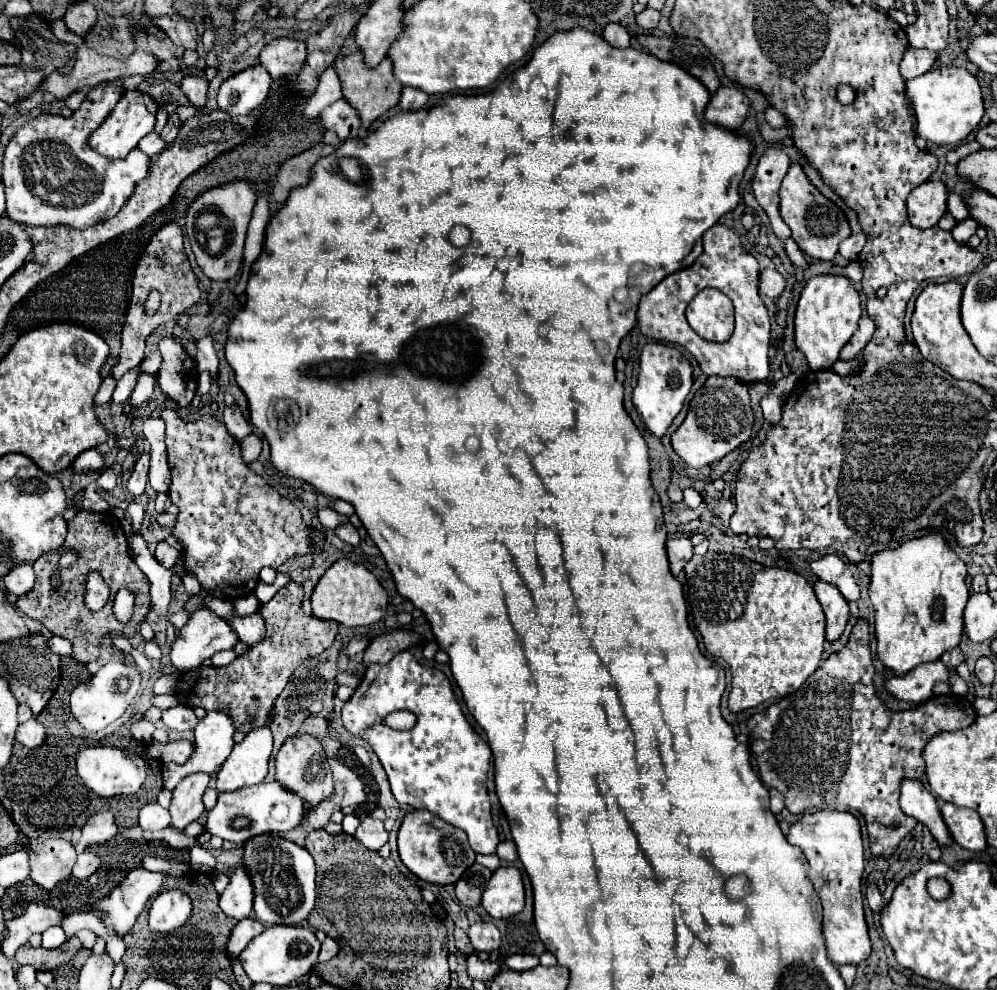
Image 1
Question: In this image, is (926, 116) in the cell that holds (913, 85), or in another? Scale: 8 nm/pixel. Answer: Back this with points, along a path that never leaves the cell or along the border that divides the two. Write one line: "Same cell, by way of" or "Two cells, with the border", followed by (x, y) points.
Same cell, by way of (923, 112)

